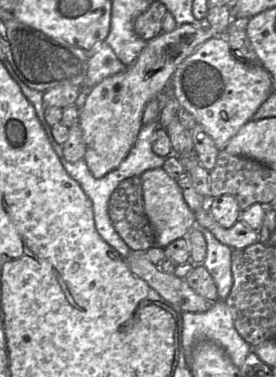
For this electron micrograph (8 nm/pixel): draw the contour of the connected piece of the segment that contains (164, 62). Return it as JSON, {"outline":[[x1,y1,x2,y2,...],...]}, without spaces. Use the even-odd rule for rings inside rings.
{"outline":[[207,23,196,28,180,25,171,32,161,33,147,41,135,61,115,75,96,84,86,93,78,122,86,147,83,160,95,178,116,169,127,157,143,125,143,112,148,102,162,94,177,67,200,45,214,37]]}

